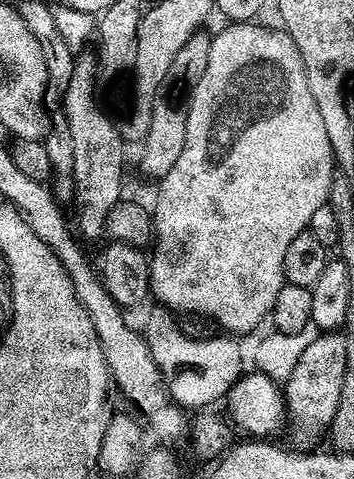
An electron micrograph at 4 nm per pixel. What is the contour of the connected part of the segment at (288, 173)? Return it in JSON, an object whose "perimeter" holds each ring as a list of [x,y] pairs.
{"perimeter":[[[232,22],[220,33],[212,36],[210,46],[210,62],[206,62],[206,71],[198,78],[198,86],[194,86],[186,101],[188,117],[186,118],[186,146],[182,146],[182,154],[168,173],[159,177],[160,189],[156,192],[156,208],[154,207],[154,249],[150,254],[150,292],[159,303],[172,310],[185,308],[188,312],[205,312],[212,320],[218,320],[229,333],[241,334],[256,328],[260,319],[267,317],[274,306],[274,298],[278,298],[278,290],[285,284],[284,259],[286,246],[298,238],[298,234],[306,231],[310,218],[319,208],[328,203],[331,182],[334,175],[334,157],[330,134],[326,134],[326,122],[322,122],[322,114],[318,110],[318,102],[314,102],[314,94],[310,90],[310,82],[306,74],[306,66],[302,62],[302,54],[287,32],[276,28],[263,28],[260,22]]]}

